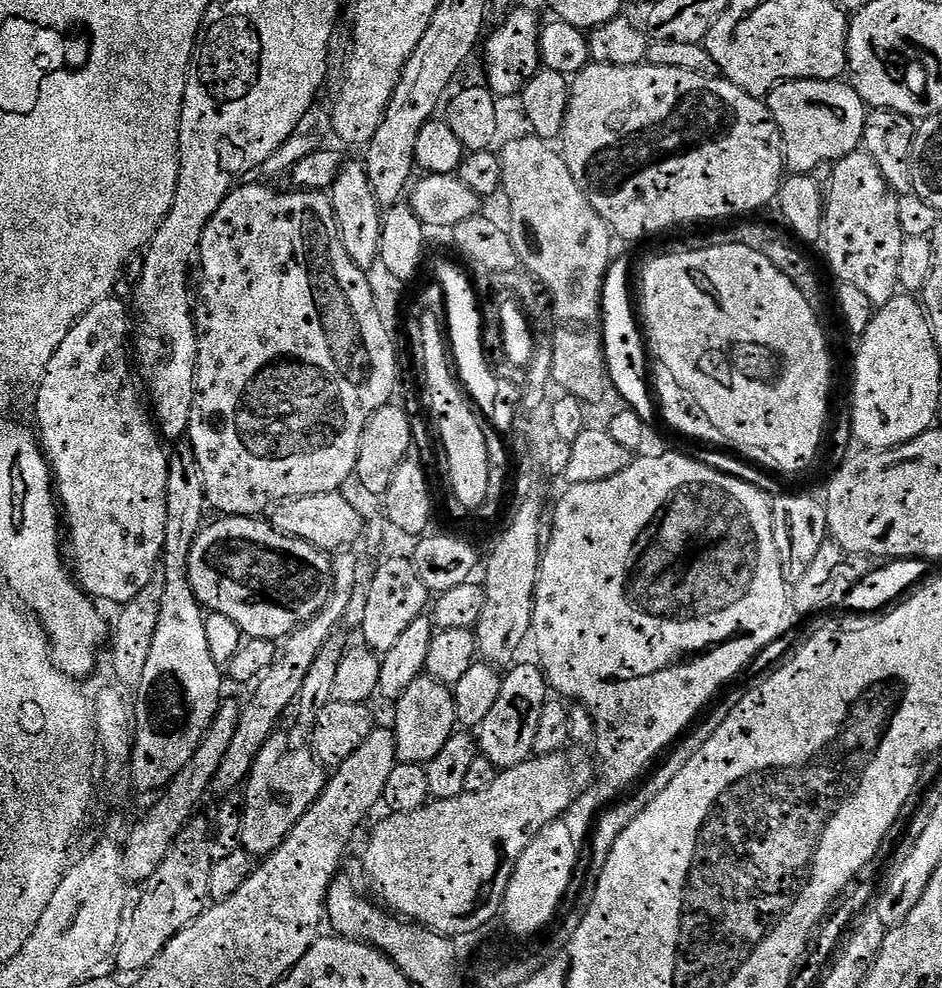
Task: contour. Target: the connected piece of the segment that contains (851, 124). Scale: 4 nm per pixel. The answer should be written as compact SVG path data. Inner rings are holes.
M786 80L769 92L766 97L768 109L780 131L784 143L784 162L792 174L812 174L823 164L835 165L836 161L861 147L864 138L866 105L864 99L853 90L851 83L838 80Z

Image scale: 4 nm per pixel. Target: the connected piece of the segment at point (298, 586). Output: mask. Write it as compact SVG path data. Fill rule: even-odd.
M224 516L216 519L220 520L201 527L188 555L190 586L209 613L230 618L245 637L280 642L326 607L332 597L333 561L319 548L277 532L264 518Z

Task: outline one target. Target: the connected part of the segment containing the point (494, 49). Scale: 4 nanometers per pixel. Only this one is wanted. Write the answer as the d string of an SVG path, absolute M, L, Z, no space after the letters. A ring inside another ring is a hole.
M517 6L507 13L508 16L496 29L487 33L482 44L484 52L484 76L487 87L493 96L519 97L524 87L541 71L540 59L540 29L542 20L539 20L528 8Z

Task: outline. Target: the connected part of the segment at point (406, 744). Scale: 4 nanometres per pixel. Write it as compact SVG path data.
M422 675L410 686L406 686L400 699L395 701L396 759L402 764L427 765L446 746L446 742L457 731L456 698L453 689L430 675Z

